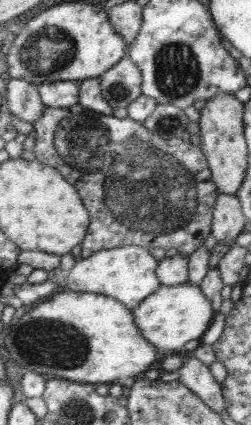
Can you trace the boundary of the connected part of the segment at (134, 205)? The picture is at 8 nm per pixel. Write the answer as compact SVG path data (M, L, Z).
M79 102L74 106L68 108L54 108L53 106L46 106L43 110L42 116L33 124L33 130L36 131L36 140L34 142L34 154L36 161L41 164L50 166L61 176L64 176L80 194L80 198L84 202L84 207L90 213L90 222L87 235L80 243L82 251L82 258L92 256L95 252L105 251L110 248L123 247L124 245L134 244L144 248L177 248L178 254L187 259L204 244L204 240L208 238L211 233L211 222L213 220L213 212L217 202L216 185L211 180L210 168L208 167L206 158L199 146L194 146L189 142L184 142L180 137L173 137L170 139L160 138L158 134L150 132L146 129L140 121L132 120L130 117L117 118L114 115L97 114L93 110L84 108Z

